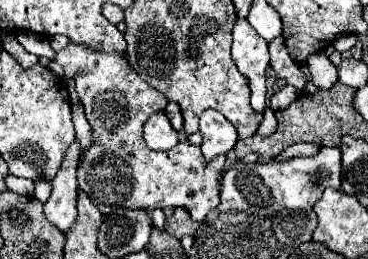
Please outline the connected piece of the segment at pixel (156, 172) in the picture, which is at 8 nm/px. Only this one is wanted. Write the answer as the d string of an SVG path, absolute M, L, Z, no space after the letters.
M68 43L64 49L56 53L56 61L64 67L66 77L70 77L76 83L76 91L80 95L80 101L84 105L86 119L92 127L92 145L84 151L80 163L78 163L78 185L80 189L92 199L92 203L106 215L114 209L174 209L184 207L194 221L202 221L210 209L218 205L218 177L224 171L226 155L216 155L214 159L202 157L202 151L198 145L190 145L188 141L180 141L176 147L164 153L156 153L146 147L142 139L142 127L146 119L164 109L168 105L168 99L162 97L160 91L150 87L132 67L130 63L118 55L118 53L106 53L106 51L94 51L86 45Z

